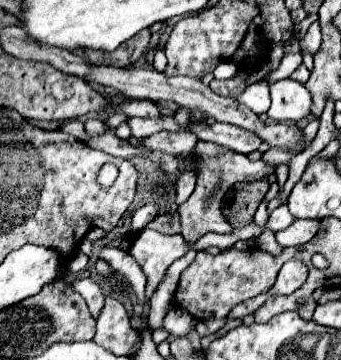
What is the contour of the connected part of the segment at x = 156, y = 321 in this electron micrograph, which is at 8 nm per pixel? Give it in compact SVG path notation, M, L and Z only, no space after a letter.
M190 251L190 253L186 253L184 257L176 259L176 261L168 267L168 271L166 271L162 283L158 285L158 289L154 291L154 295L152 295L152 299L150 299L150 313L148 313L150 331L162 327L164 315L172 309L172 295L174 295L174 291L176 291L180 273L194 261L194 257L196 257L196 251Z

